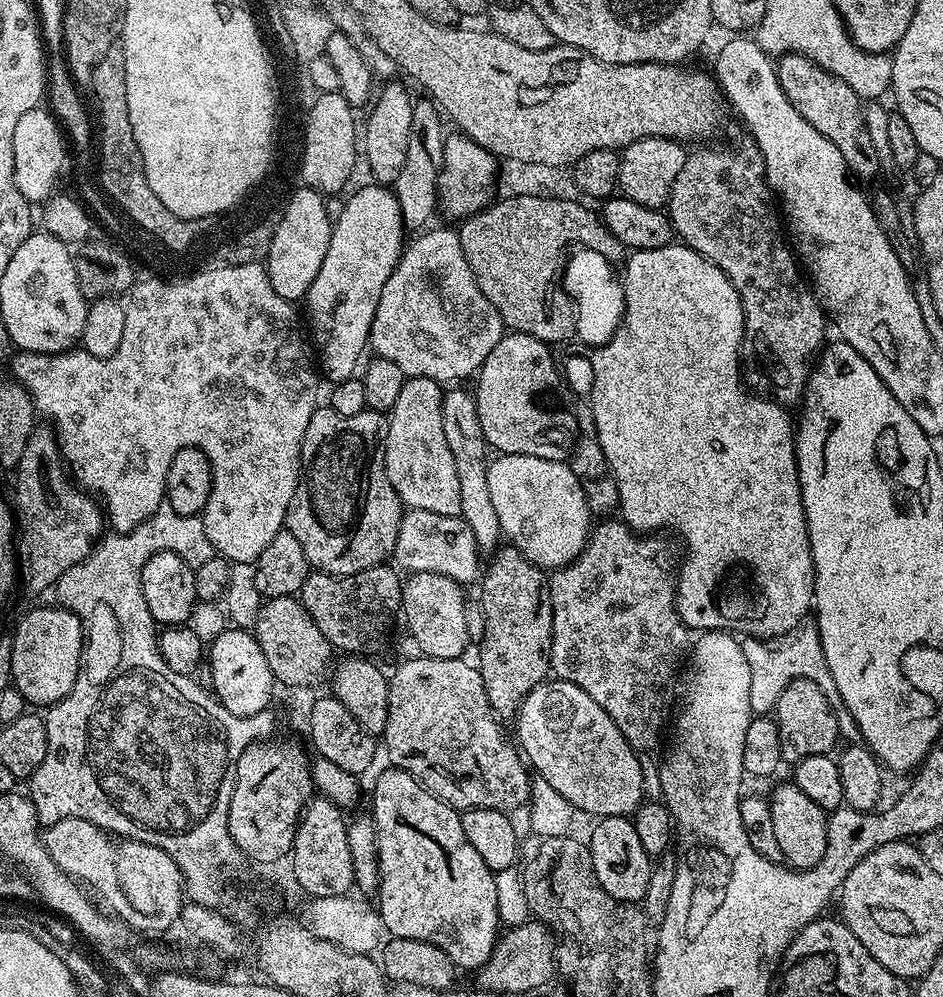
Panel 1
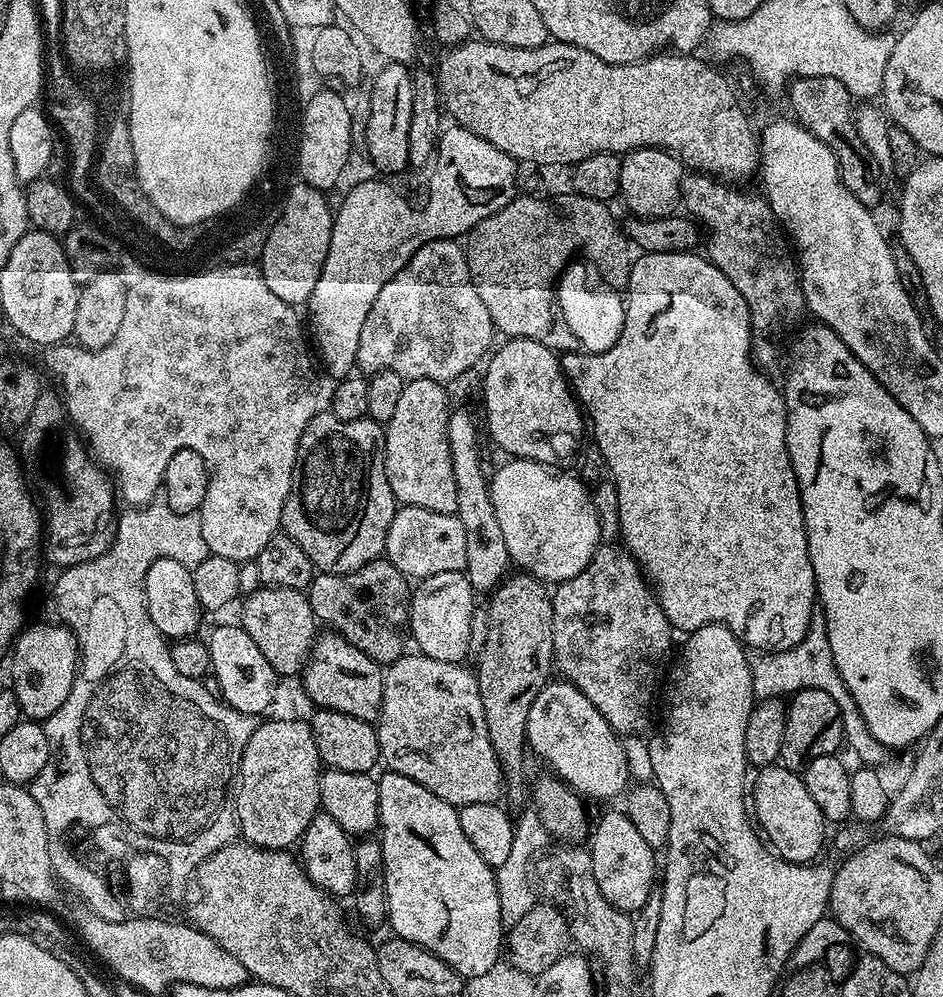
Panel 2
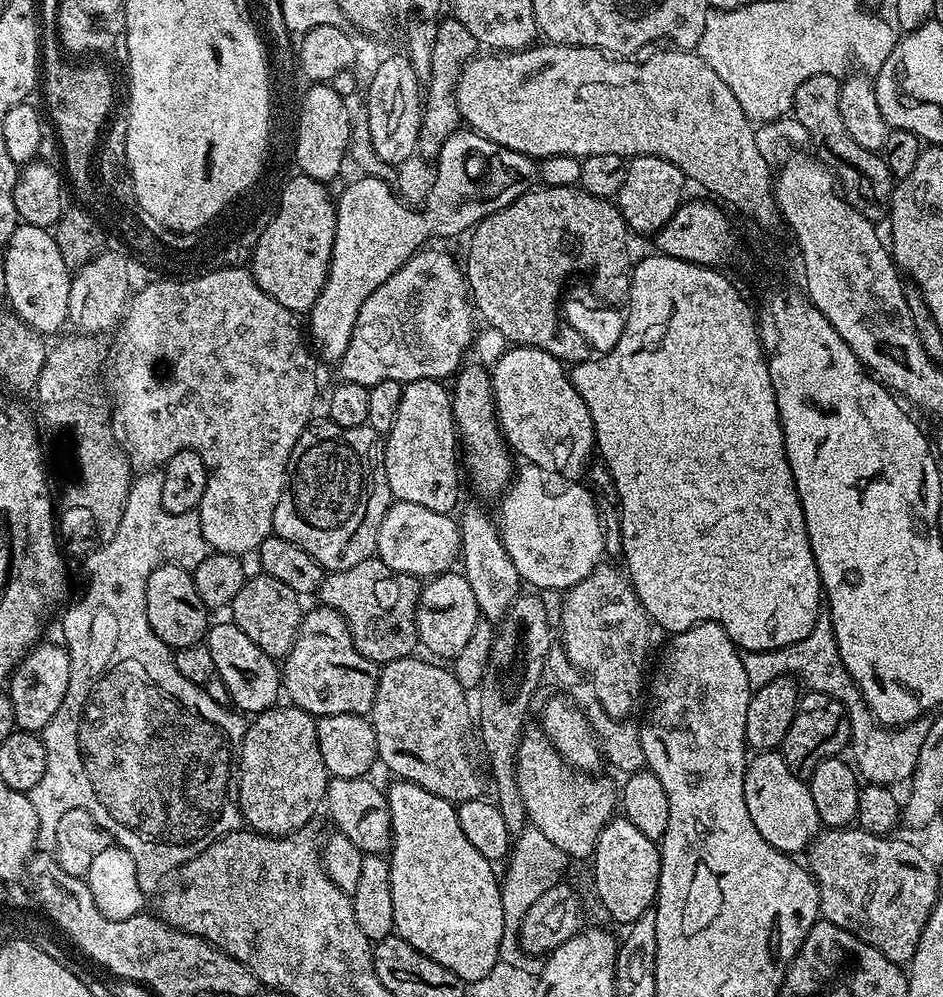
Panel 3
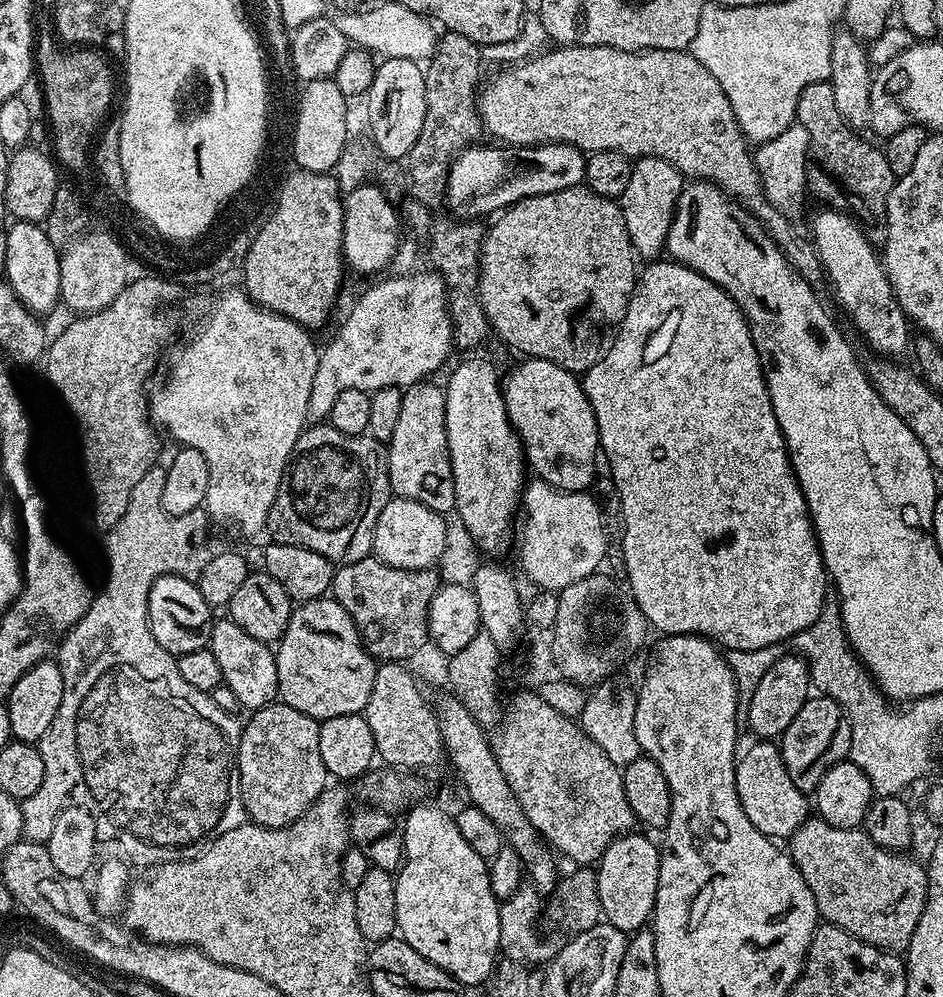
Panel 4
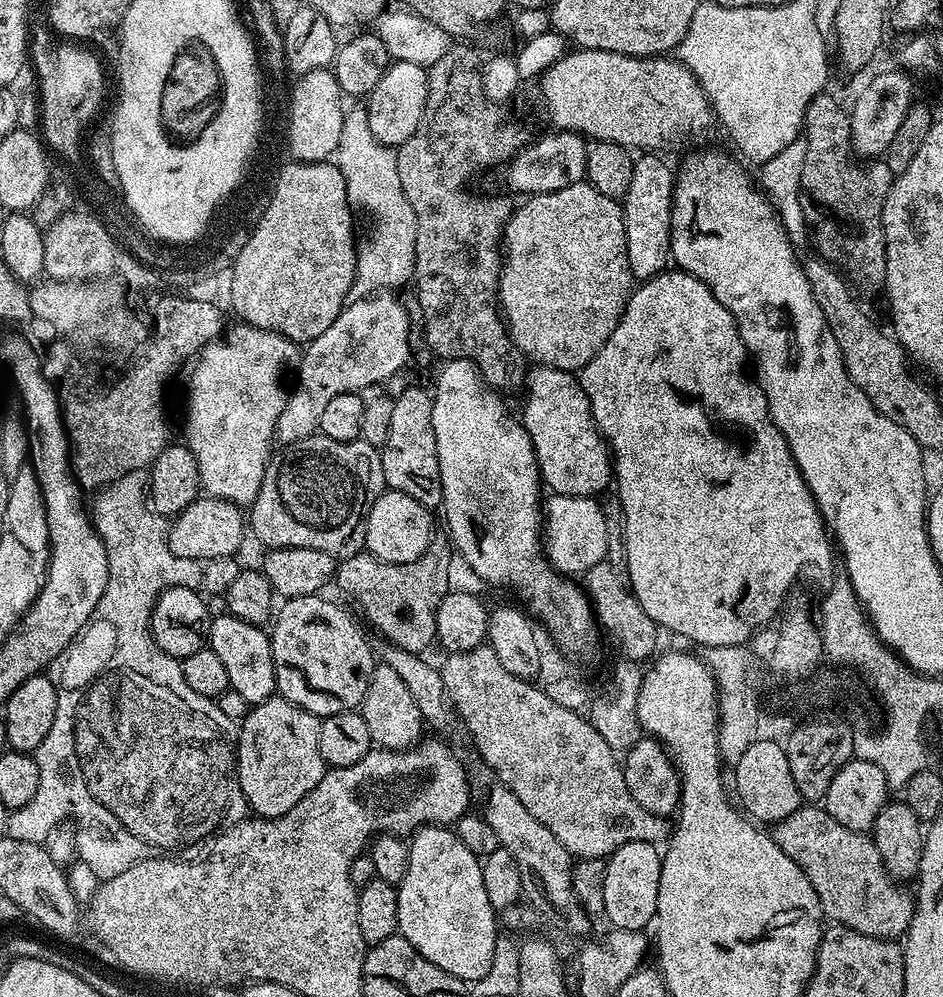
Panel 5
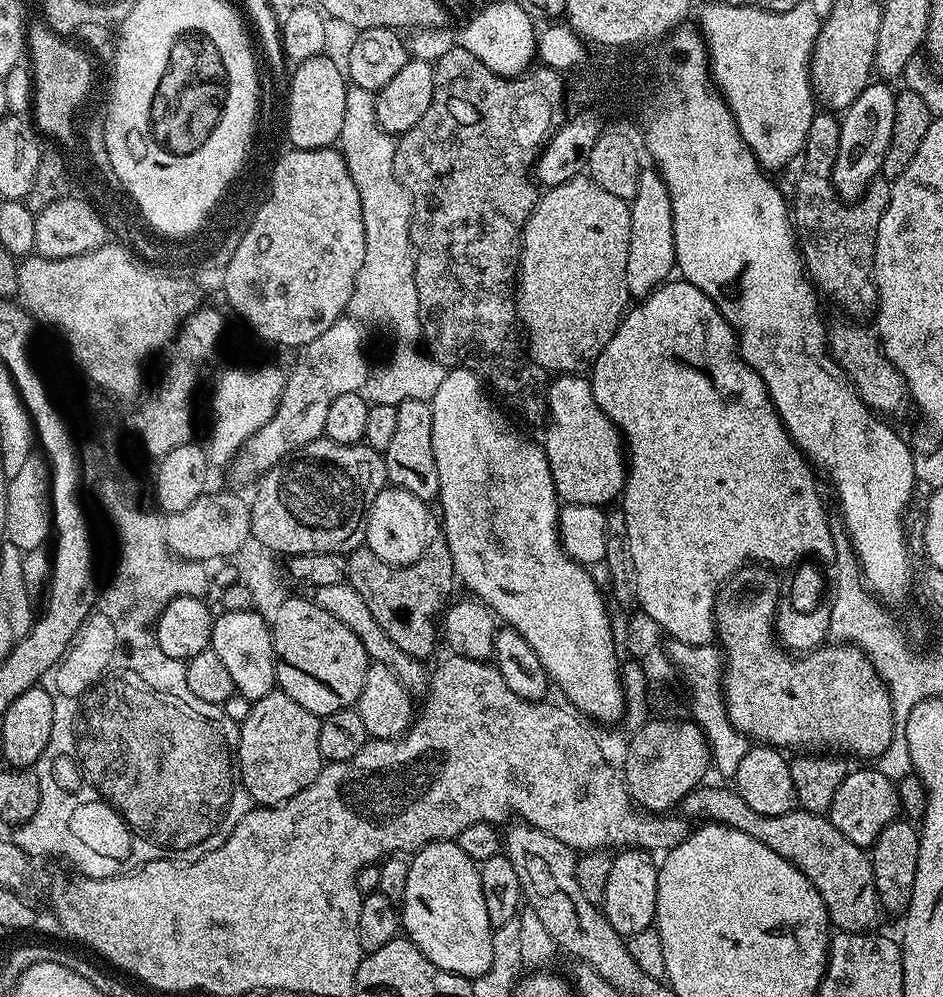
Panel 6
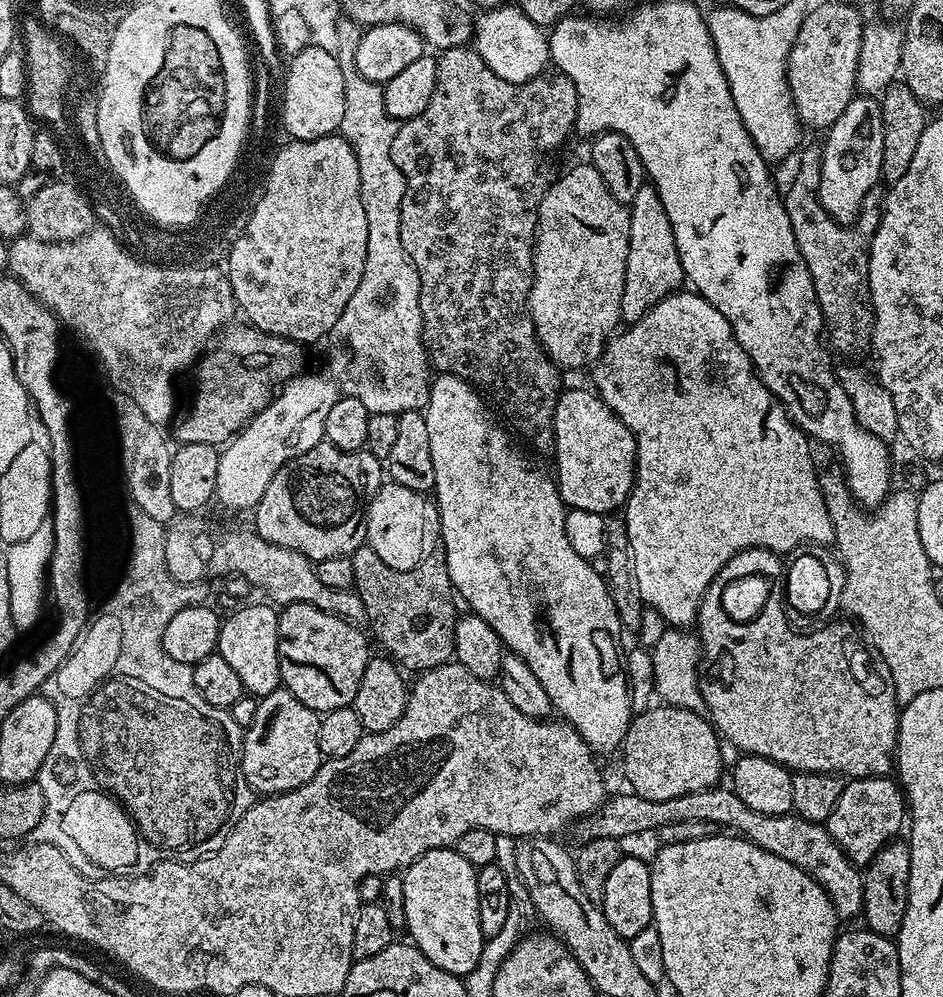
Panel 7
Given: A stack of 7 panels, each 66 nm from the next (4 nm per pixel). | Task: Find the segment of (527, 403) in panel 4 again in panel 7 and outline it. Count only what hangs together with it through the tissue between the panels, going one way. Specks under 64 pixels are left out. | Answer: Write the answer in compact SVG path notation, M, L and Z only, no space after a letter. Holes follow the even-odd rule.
M591 387L572 388L561 391L556 403L554 434L556 435L556 468L554 479L560 490L560 497L569 509L592 511L602 517L623 509L636 483L636 439L632 431L606 406L606 402Z

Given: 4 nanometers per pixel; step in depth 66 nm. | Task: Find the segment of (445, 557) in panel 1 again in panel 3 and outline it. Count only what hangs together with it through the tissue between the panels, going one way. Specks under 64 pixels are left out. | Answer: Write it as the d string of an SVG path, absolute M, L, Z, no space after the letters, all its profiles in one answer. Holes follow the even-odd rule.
M395 501L386 510L382 526L378 526L375 555L386 562L390 570L417 578L438 576L461 559L459 523L447 512L426 510L426 506L414 506L414 502Z

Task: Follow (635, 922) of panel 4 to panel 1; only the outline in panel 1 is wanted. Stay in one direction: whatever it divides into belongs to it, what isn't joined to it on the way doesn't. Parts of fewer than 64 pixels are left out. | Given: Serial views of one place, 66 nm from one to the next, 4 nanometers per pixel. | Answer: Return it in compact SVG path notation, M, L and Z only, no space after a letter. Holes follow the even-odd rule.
M606 816L593 824L596 825L592 828L592 837L587 837L586 843L602 890L606 890L610 898L627 904L643 901L654 864L646 850L642 850L635 823L627 816Z

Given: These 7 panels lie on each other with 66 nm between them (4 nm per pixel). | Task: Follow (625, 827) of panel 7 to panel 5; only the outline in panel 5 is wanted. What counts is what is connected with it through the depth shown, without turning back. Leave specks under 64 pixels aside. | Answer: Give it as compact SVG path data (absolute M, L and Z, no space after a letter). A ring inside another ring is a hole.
M801 806L794 810L794 814L790 814L788 820L771 825L770 835L773 842L796 863L798 870L806 874L810 886L814 886L818 894L825 917L831 923L858 930L858 934L877 936L879 940L896 940L907 933L912 915L916 913L916 901L913 893L904 889L907 887L901 886L888 875L871 835L846 830L846 826L830 818L823 806Z

